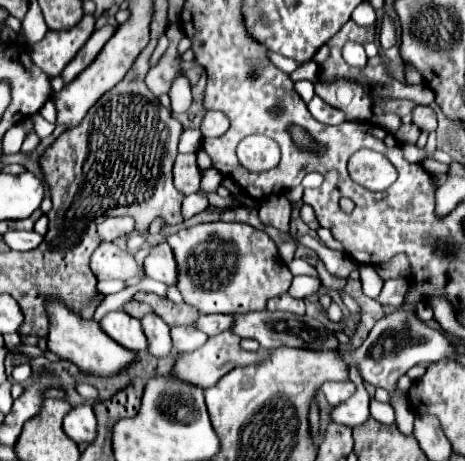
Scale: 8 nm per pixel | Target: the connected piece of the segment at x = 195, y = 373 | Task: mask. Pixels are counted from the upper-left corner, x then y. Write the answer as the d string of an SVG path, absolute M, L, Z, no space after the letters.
M226 330L226 332L220 332L216 336L210 336L206 340L206 344L200 346L198 350L180 354L178 360L174 362L174 368L170 370L170 376L172 378L178 378L180 382L186 382L186 384L192 384L196 388L206 390L206 388L214 386L232 368L246 366L246 364L256 364L256 362L260 362L266 356L268 356L268 350L262 350L262 348L258 352L244 352L240 348L240 336L236 336L232 330Z

